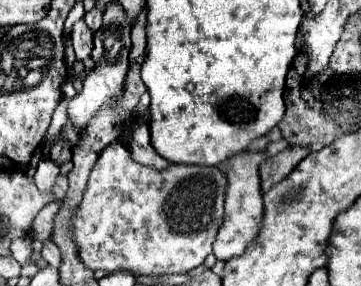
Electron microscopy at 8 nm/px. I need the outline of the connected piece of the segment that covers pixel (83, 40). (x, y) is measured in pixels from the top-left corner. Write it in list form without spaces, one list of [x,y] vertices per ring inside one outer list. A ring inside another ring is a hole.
[[[84,19],[76,21],[70,39],[72,39],[74,51],[76,51],[76,59],[82,61],[82,59],[90,57],[90,53],[92,53],[92,31],[90,31],[90,27],[84,23]]]

